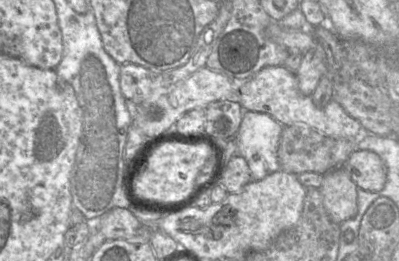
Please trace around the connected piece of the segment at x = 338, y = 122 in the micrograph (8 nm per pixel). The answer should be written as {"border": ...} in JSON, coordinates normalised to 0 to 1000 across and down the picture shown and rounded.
{"border":[[[712,253],[662,257],[632,295],[596,314],[596,395],[614,425],[674,437],[709,483],[767,475],[840,529],[902,525],[915,506],[902,467],[835,379],[815,410],[794,410],[779,368],[749,345],[739,280]]]}

